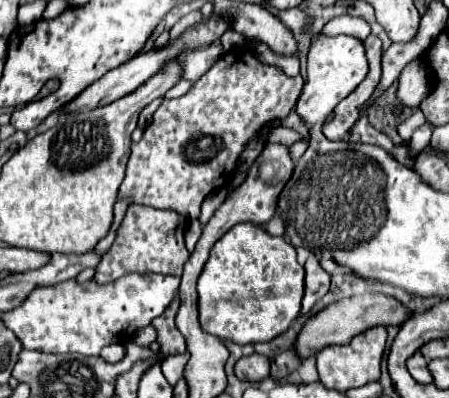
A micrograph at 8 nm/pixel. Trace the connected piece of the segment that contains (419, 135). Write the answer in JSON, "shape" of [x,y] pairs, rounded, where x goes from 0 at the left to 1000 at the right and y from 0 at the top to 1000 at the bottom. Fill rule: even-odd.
{"shape":[[[938,319],[920,334],[920,344],[911,349],[911,394],[929,394],[951,364],[955,364],[955,349],[960,349],[960,319]]]}

